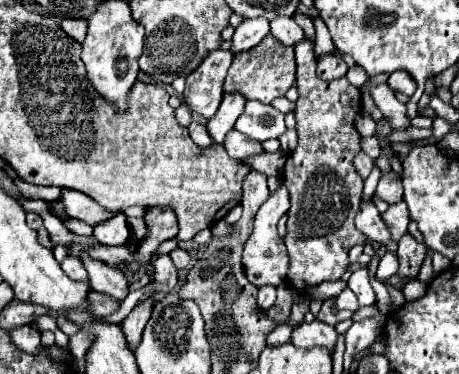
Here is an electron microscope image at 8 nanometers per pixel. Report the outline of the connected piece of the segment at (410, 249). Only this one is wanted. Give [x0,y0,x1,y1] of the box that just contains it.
[397,234,425,280]

